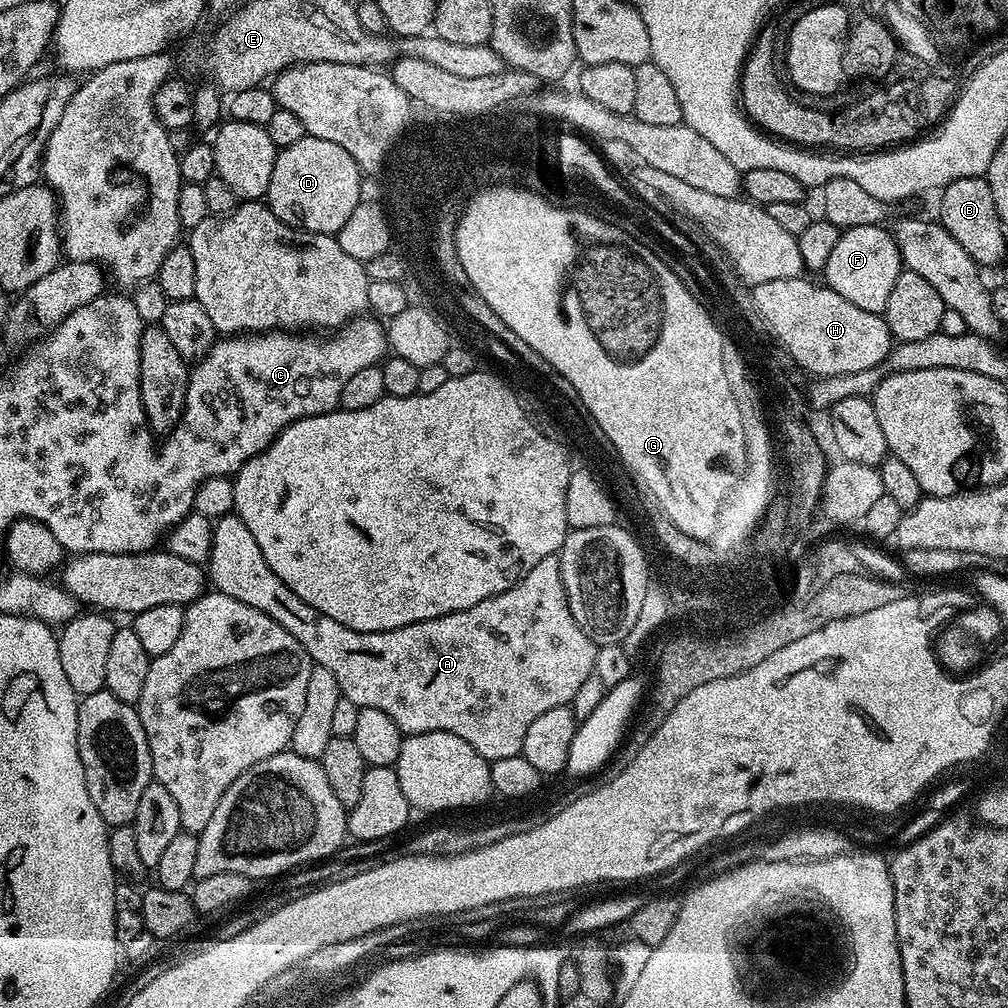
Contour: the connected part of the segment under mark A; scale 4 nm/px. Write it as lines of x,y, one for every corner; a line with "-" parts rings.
235,514
223,516
222,519
213,523
212,549
206,565
206,576
215,591
226,594
230,598
238,598
238,602
246,602
246,606
254,606
258,610
262,610
262,614
270,614
270,618
274,618
274,622
278,622
278,626
282,626
282,630
294,634
294,638
298,638
298,642
304,647
308,657
312,659
313,665
330,670
330,674
334,674
334,682
338,682
343,699
354,702
360,709
382,710
382,714
394,718
394,726
398,726
401,733
409,736
427,732
458,734
458,738
462,738
462,742
474,746
474,750
478,750
480,757
489,762
498,758
514,758
520,755
522,738
526,738
526,730
533,724
534,718
546,714
546,710
571,705
574,694
578,694
582,682
586,682
586,678
593,676
596,670
598,645
586,634
582,634
582,626
578,626
578,622
574,622
574,614
570,614
570,602
566,598
566,586
562,582
559,555
542,558
542,562
538,562
538,566
534,566
534,570
530,570
518,583
510,586
510,590
486,598
482,602
478,602
478,606
470,606
461,612
414,622
410,626
402,626
389,632
350,630
346,626
342,626
342,622
334,622
334,618
326,618
326,614
322,614
318,610
314,610
314,606
302,602
302,598
298,598
298,594
294,594
294,590
290,590
290,586
286,586
286,582
282,582
282,578
278,578
272,573
270,566
266,566
266,558
262,558
262,550
258,550
258,542
254,542
254,534
250,534
250,530
246,530
246,522
242,522

